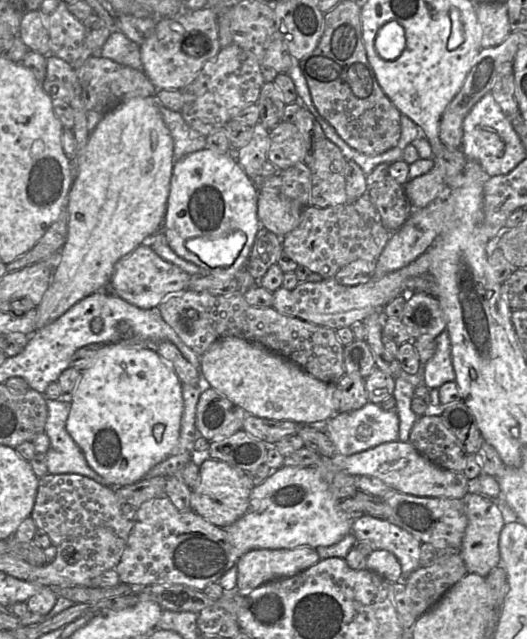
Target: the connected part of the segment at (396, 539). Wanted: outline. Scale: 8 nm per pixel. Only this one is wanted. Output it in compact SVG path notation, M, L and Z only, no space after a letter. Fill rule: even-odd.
M364 515L359 519L355 519L352 524L351 533L346 535L339 542L330 546L319 546L316 550L320 559L330 557L345 558L358 541L369 543L374 550L382 549L395 555L401 564L402 574L400 580L406 580L413 571L421 567L420 547L422 542L406 530L396 526L388 520L382 520L370 515Z

